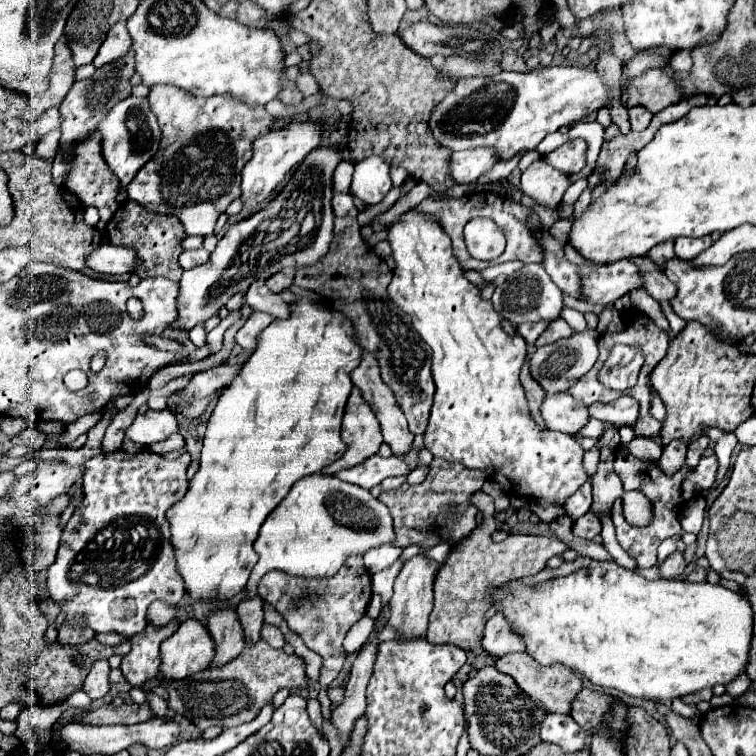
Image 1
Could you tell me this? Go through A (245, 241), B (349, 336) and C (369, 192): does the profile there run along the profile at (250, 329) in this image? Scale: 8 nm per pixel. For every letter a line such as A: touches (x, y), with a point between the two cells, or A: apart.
A: apart
B: touches (258, 335)
C: apart

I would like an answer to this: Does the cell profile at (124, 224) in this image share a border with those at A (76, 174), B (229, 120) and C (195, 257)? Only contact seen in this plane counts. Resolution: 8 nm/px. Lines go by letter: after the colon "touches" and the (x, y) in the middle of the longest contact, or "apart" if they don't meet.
A: touches (114, 213)
B: touches (159, 212)
C: touches (178, 261)

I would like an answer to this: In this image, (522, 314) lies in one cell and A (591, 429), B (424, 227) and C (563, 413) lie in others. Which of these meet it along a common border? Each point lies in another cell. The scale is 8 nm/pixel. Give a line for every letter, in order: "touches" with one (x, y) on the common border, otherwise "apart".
A: apart
B: touches (496, 310)
C: apart

